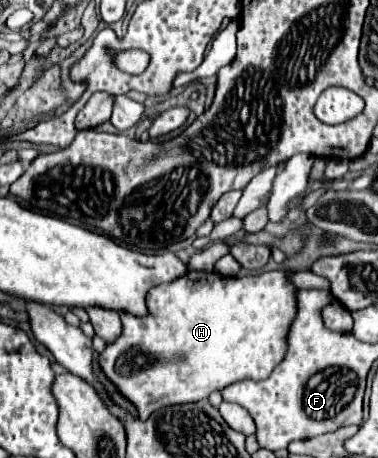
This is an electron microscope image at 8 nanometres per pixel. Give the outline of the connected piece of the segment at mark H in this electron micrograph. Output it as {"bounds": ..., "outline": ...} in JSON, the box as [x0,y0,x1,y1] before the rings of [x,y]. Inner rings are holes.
{"bounds":[99,270,297,420],"outline":[[[283,270],[243,278],[227,278],[215,272],[187,272],[175,282],[153,286],[147,292],[145,318],[119,314],[123,334],[99,354],[99,368],[117,392],[137,408],[139,420],[147,420],[151,412],[163,406],[205,400],[211,392],[223,390],[243,378],[263,380],[283,360],[287,350],[287,332],[297,306],[295,292]]]}

